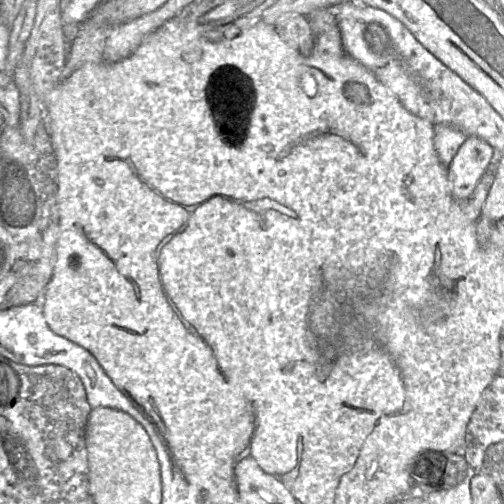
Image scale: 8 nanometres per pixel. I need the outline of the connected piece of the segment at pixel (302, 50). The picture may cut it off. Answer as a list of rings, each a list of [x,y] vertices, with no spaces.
[[[290,16],[279,21],[275,29],[280,38],[303,56],[315,49],[314,38],[307,17]]]

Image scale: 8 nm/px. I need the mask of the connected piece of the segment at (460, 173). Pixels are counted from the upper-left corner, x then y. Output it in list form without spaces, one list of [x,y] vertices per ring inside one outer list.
[[[468,136],[448,167],[453,198],[465,202],[498,158],[496,150],[477,136]]]

